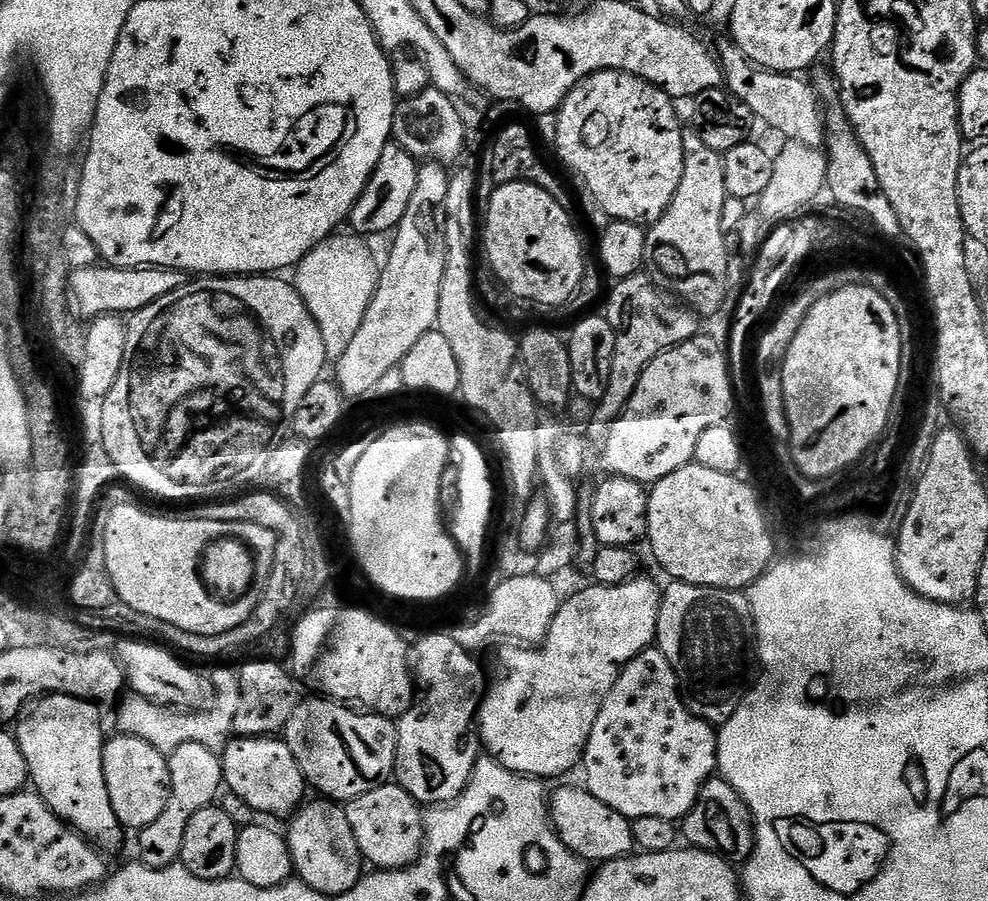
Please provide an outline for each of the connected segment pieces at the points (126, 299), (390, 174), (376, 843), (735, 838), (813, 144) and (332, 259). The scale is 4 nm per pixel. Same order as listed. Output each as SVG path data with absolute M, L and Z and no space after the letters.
M151 266L78 268L70 276L70 300L77 309L80 307L79 315L84 318L131 314L158 302L158 298L185 287L185 284L185 273L179 272L176 268L153 268Z
M389 142L374 166L374 174L366 182L362 194L352 207L347 223L352 224L351 231L364 238L380 236L383 232L391 233L402 222L406 206L410 206L410 197L414 195L414 186L418 182L418 161L416 157L398 143Z
M389 782L347 801L344 808L350 818L350 830L358 838L358 850L373 869L387 870L402 868L416 863L424 847L424 817L421 805L406 789L395 782Z
M713 778L705 782L690 814L682 821L682 836L689 845L713 852L729 861L747 861L752 855L752 847L756 844L756 827L752 825L752 811L746 802L722 778Z
M724 38L718 47L720 69L724 75L723 87L737 96L753 117L764 124L769 124L776 132L781 132L783 139L804 143L806 147L820 150L826 144L826 112L822 101L816 94L815 87L796 74L772 72L769 68L759 68L737 44Z
M333 234L318 246L314 246L301 258L294 269L296 293L306 302L306 310L322 332L322 342L330 358L346 354L346 346L366 318L366 310L376 293L380 281L381 265L368 249L369 241L356 234Z

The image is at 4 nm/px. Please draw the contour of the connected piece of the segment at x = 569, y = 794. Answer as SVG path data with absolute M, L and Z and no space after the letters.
M587 787L560 788L556 793L553 791L550 796L550 819L565 846L586 862L621 860L624 856L633 855L636 848L632 821L618 814L618 810L610 810L606 802L594 798Z

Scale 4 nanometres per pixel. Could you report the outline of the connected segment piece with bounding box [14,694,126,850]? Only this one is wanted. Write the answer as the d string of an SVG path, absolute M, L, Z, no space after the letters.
M48 694L37 699L15 721L17 724L14 735L22 750L22 758L26 758L31 787L43 798L46 806L50 806L50 810L54 810L58 818L62 818L81 836L92 841L97 848L109 850L108 848L116 848L123 842L126 832L120 827L114 806L110 806L110 790L106 790L106 774L102 766L106 735L100 729L100 712L96 708L99 707L93 701L82 700L79 696Z

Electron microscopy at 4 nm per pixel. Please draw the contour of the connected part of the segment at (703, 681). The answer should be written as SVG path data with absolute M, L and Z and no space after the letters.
M679 582L669 585L663 589L660 598L655 643L676 672L678 691L684 705L707 724L722 725L732 717L742 699L744 655L748 652L748 644L750 648L750 633L754 628L752 607L748 605L747 595L734 588L707 588Z

